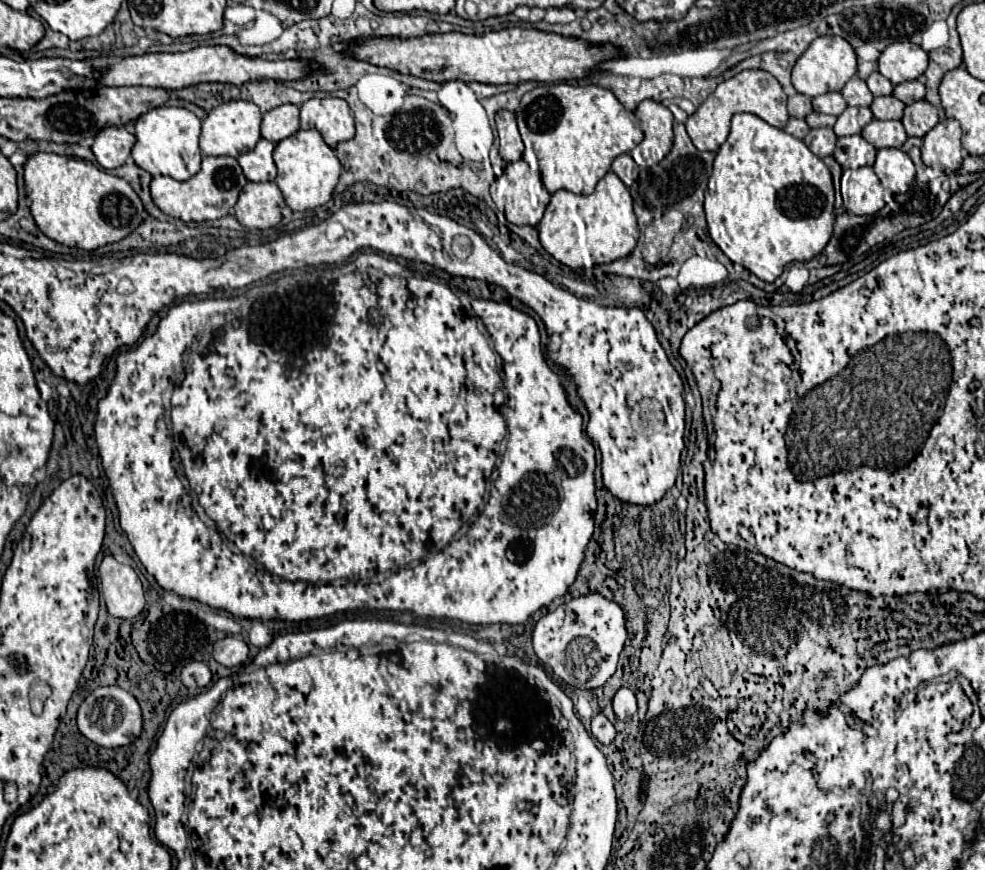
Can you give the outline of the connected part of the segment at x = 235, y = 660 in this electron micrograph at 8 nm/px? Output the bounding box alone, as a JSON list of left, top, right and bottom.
[214,635,248,667]

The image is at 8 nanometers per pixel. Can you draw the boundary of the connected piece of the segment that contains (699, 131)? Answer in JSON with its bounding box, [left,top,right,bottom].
[686,71,790,151]

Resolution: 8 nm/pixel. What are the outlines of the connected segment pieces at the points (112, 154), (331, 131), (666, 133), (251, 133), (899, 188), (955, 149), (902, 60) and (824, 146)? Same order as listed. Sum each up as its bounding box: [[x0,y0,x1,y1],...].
[[92,127,134,169],[300,97,354,149],[630,101,674,169],[200,101,262,157],[874,149,916,193],[922,119,962,171],[878,41,928,85],[804,127,836,157]]

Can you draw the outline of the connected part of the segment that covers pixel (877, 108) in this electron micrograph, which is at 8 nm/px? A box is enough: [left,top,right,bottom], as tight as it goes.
[870,95,904,119]

